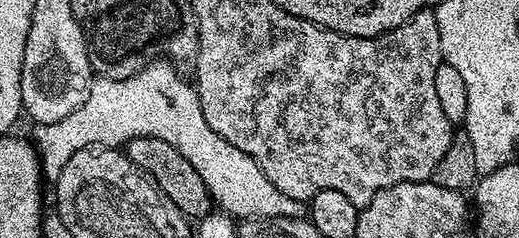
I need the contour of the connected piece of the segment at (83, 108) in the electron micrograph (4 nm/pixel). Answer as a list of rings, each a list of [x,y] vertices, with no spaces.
[[[152,60],[145,64],[137,74],[126,80],[93,77],[92,87],[86,100],[78,108],[74,108],[74,112],[70,112],[70,116],[66,116],[54,124],[35,127],[34,145],[36,154],[40,158],[41,175],[48,180],[56,179],[62,172],[62,168],[66,168],[66,160],[70,160],[70,156],[74,156],[74,152],[87,146],[120,148],[131,138],[150,136],[158,140],[166,140],[166,144],[174,144],[174,148],[178,148],[178,152],[182,152],[182,156],[186,156],[186,160],[190,160],[190,164],[194,164],[194,172],[198,172],[198,176],[202,176],[213,203],[217,207],[221,206],[226,213],[233,214],[236,220],[304,218],[305,203],[286,196],[286,192],[278,192],[278,188],[274,188],[274,184],[270,184],[270,180],[266,180],[262,168],[258,168],[258,164],[254,160],[250,160],[250,156],[246,156],[246,152],[241,152],[239,148],[234,148],[234,144],[222,140],[222,136],[218,136],[218,132],[214,132],[214,128],[210,128],[210,124],[206,124],[206,116],[202,116],[202,104],[195,85],[188,83],[187,86],[175,69],[179,70],[171,61]]]

